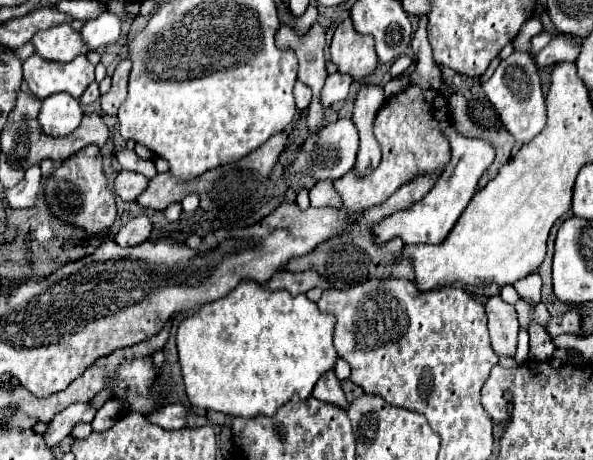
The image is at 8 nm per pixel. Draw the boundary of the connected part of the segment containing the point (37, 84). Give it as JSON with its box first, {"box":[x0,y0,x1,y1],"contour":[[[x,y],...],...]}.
{"box":[24,54,94,98],"contour":[[[32,54],[24,62],[24,80],[38,98],[48,98],[56,92],[68,92],[70,96],[80,98],[86,86],[94,80],[94,66],[84,54],[68,64],[48,62],[38,58],[38,54]]]}

